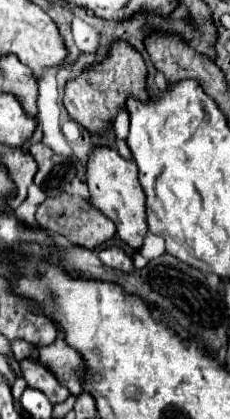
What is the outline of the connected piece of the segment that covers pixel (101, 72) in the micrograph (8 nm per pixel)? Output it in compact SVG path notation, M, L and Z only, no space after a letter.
M118 41L112 45L110 55L104 59L102 65L84 71L74 81L68 81L64 93L64 107L68 115L86 131L90 131L92 135L100 135L114 123L118 111L126 107L128 97L134 97L138 101L150 99L146 89L146 75L148 71L142 61L142 55L126 41Z

